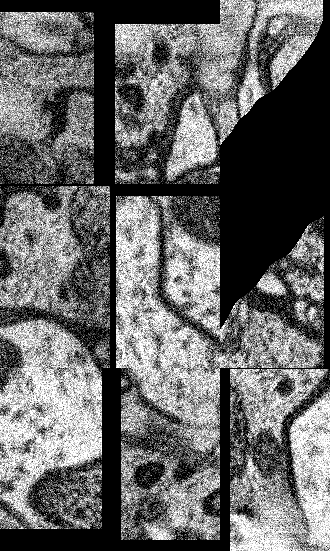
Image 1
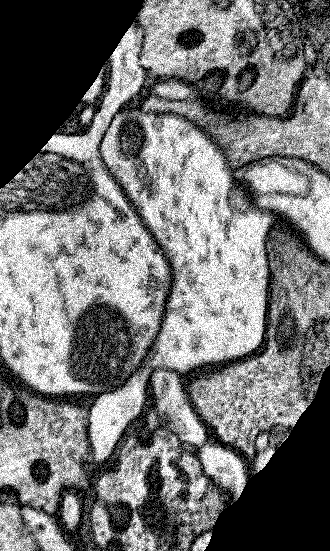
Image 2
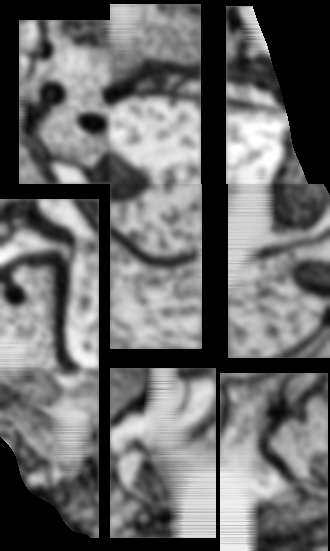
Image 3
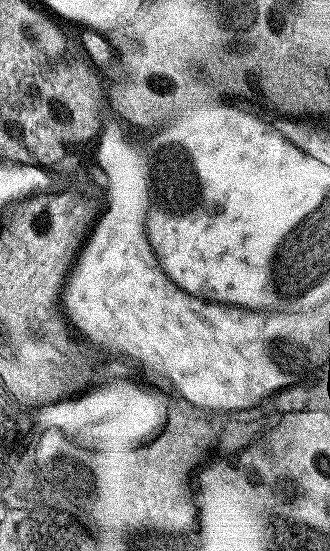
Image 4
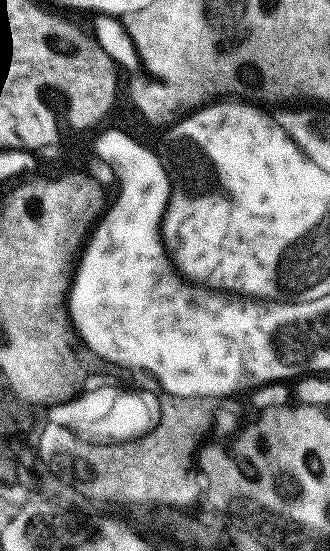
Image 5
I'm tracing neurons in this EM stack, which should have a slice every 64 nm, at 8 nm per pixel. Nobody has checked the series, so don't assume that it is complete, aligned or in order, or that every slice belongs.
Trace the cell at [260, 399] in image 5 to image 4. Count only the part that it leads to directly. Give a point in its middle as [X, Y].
[291, 400]

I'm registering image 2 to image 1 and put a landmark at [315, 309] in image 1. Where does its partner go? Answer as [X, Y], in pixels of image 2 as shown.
[192, 439]

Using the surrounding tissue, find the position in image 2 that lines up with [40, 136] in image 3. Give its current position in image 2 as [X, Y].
[80, 467]

